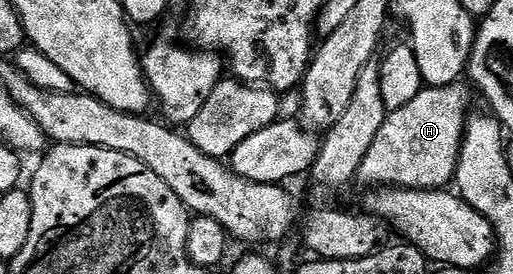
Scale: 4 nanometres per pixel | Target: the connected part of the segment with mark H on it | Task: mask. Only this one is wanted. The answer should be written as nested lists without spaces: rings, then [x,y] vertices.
[[[465,83],[455,85],[430,85],[415,95],[415,99],[404,102],[403,107],[386,116],[379,135],[371,143],[367,155],[357,171],[357,177],[366,181],[369,187],[396,187],[398,189],[440,189],[457,176],[457,156],[461,153],[461,140],[465,138],[465,122],[470,116],[469,89]]]

